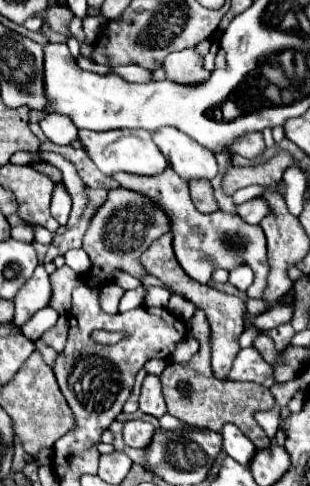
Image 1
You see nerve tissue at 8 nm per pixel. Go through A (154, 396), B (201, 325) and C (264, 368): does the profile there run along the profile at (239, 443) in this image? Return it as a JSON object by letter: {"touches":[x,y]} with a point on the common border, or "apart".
{"A":"apart","B":{"touches":[241,431]},"C":"apart"}

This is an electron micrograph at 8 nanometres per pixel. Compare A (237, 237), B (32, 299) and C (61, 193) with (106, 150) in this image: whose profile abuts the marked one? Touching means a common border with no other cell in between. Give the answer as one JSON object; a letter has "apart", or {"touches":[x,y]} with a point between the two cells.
{"A":{"touches":[140,174]},"B":"apart","C":"apart"}

